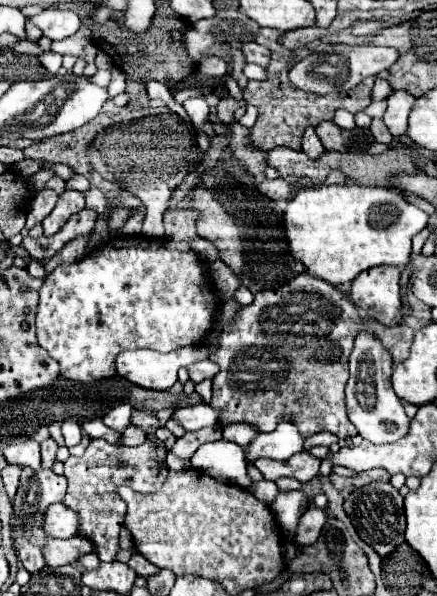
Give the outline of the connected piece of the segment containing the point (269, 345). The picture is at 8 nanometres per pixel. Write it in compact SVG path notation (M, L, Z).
M307 273L297 275L279 289L259 291L255 301L247 307L241 307L237 319L225 327L221 333L221 347L211 359L219 365L219 373L213 377L213 409L219 411L219 425L247 423L255 431L269 433L281 421L295 423L303 437L329 431L339 439L357 435L357 429L347 419L345 411L345 383L349 377L349 355L355 343L357 333L371 331L381 339L383 347L389 349L393 363L403 363L409 357L409 349L415 337L415 331L405 323L397 327L385 327L369 317L361 317L359 309L349 301L343 291L331 287L325 281L313 279Z

